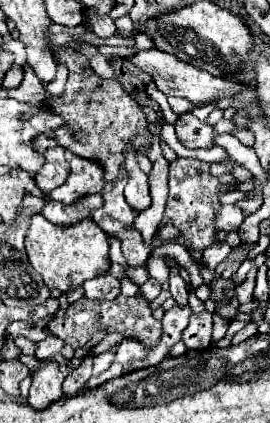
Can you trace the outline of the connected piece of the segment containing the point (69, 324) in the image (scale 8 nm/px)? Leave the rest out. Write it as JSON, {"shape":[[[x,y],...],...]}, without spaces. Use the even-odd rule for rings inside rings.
{"shape":[[[118,294],[114,300],[90,300],[90,298],[80,298],[72,302],[66,310],[58,310],[52,320],[46,324],[46,330],[58,338],[62,338],[66,344],[72,348],[82,348],[86,342],[92,340],[92,336],[100,330],[106,330],[108,334],[118,332],[124,338],[134,338],[138,340],[144,348],[154,348],[158,346],[162,338],[162,322],[152,316],[150,302],[142,298],[140,294],[128,298]]]}

